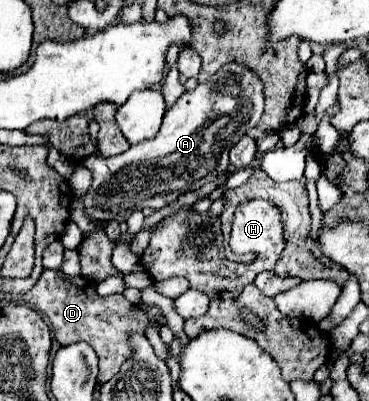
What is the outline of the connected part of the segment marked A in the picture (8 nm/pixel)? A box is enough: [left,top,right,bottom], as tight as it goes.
[81,63,265,223]

